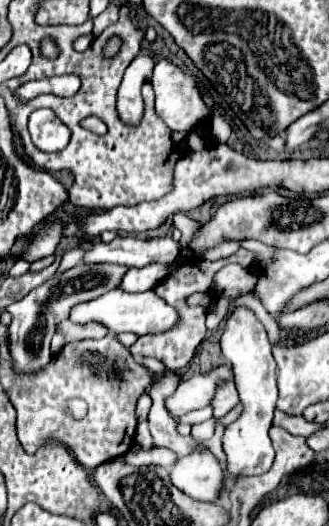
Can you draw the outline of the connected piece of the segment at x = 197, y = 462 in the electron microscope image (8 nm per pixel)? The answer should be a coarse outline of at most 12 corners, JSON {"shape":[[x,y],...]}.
{"shape":[[208,451],[180,457],[172,483],[196,501],[218,503],[224,473]]}

